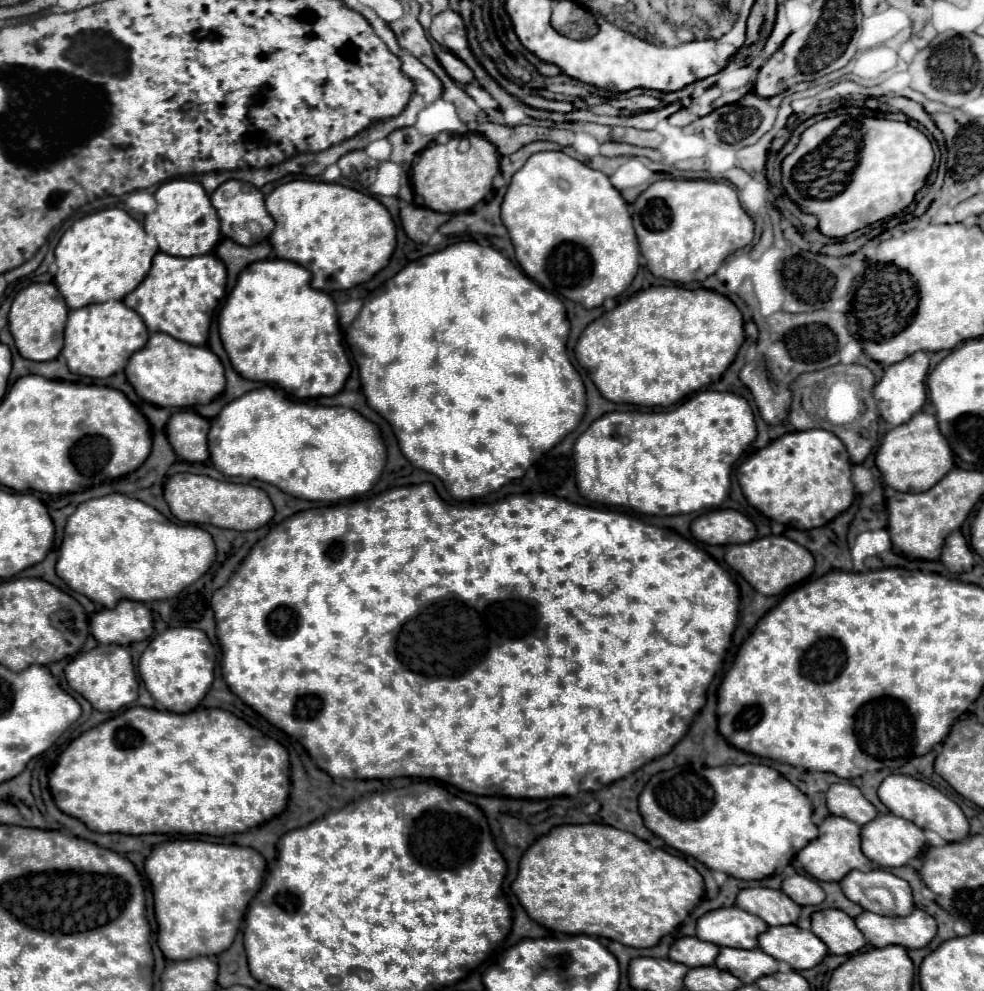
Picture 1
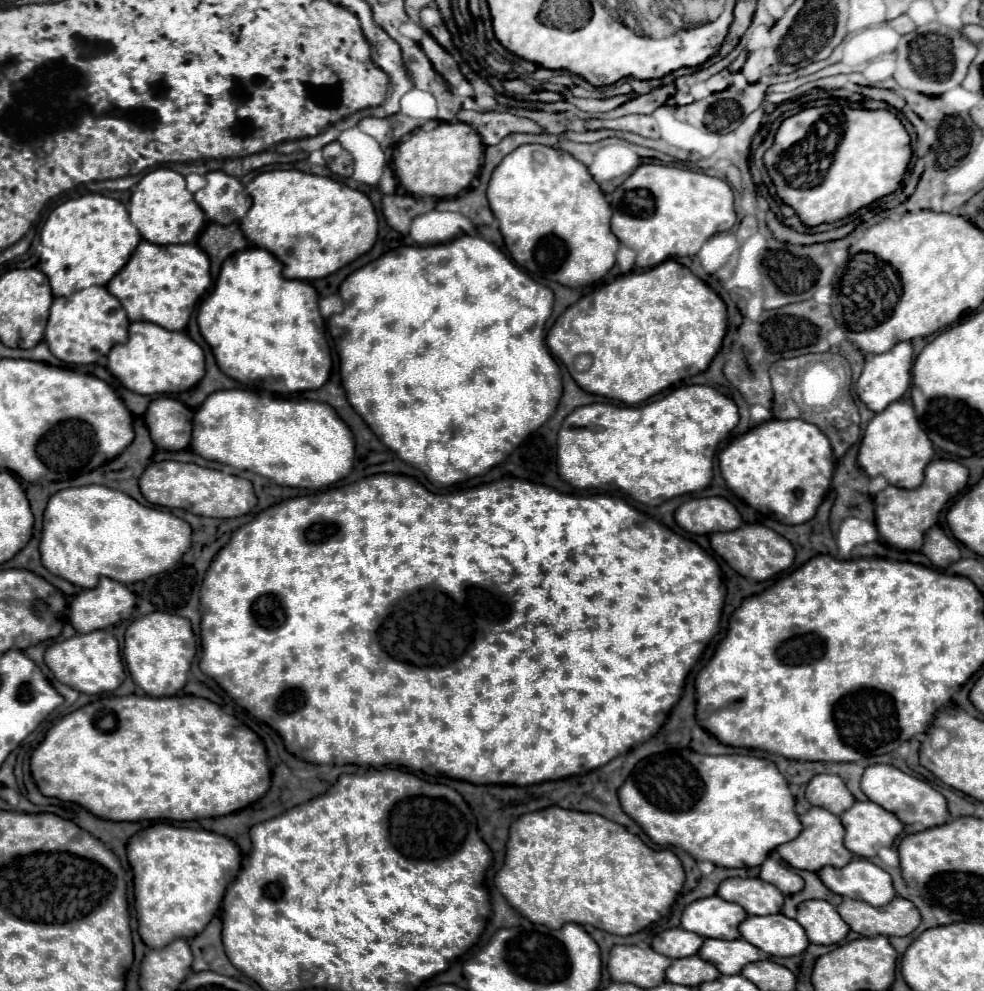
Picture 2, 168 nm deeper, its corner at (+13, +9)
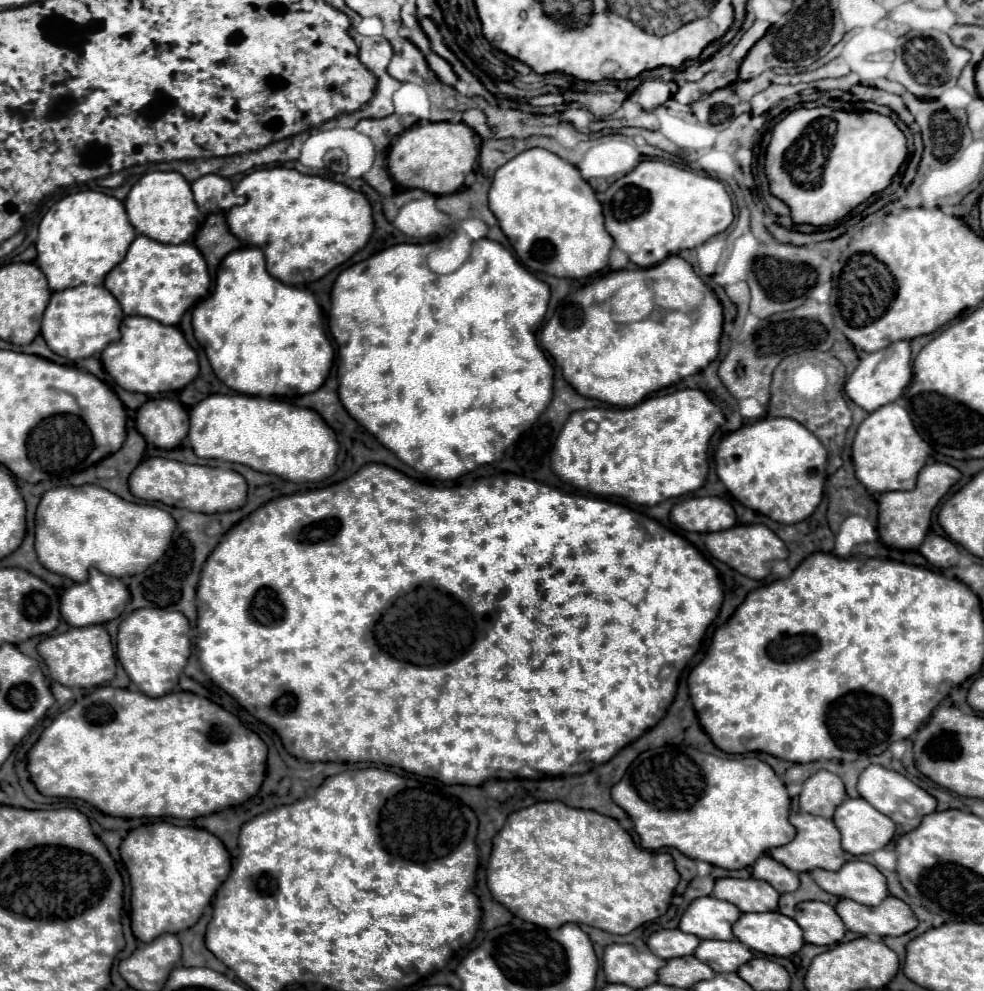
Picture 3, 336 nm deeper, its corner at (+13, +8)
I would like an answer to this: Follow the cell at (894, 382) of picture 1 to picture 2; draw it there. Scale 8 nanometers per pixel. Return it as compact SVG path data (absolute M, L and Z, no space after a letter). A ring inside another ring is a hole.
M898 342L892 350L876 354L876 356L872 354L866 358L864 370L860 378L856 380L856 394L872 412L882 412L890 402L896 402L904 396L912 380L910 372L912 372L912 344Z

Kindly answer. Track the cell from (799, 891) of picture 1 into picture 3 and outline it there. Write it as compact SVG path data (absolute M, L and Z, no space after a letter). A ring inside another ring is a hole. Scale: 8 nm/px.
M762 855L756 863L754 863L754 879L762 879L768 881L778 893L790 893L796 891L800 881L798 875L794 871L790 871L788 867L784 867L782 863L778 863L776 859L772 859L770 855Z

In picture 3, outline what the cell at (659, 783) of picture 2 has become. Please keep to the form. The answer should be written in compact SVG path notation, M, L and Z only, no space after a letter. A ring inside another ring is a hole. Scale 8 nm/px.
M686 745L644 751L628 767L622 781L612 787L612 799L634 821L644 849L656 851L662 847L676 847L690 859L706 861L728 871L752 865L768 849L786 845L796 835L794 825L788 821L790 797L784 783L768 763L754 757L724 759Z

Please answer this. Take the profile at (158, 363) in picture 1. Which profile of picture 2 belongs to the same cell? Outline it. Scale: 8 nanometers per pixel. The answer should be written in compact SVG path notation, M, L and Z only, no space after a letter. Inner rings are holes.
M132 322L128 342L110 350L108 370L136 394L186 392L204 376L204 352L186 332L170 332L152 322Z

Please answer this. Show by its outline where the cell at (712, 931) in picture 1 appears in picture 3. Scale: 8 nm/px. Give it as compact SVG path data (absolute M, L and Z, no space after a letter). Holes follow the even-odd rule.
M698 897L680 919L680 929L698 939L734 939L732 925L740 919L738 907L714 897Z

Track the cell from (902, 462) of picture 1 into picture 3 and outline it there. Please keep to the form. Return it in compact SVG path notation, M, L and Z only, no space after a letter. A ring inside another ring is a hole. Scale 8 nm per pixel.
M888 403L878 411L870 413L858 427L858 433L852 443L852 461L856 477L862 479L870 493L914 487L918 471L926 465L930 453L930 445L918 435L918 431L910 423L908 411L898 403Z

